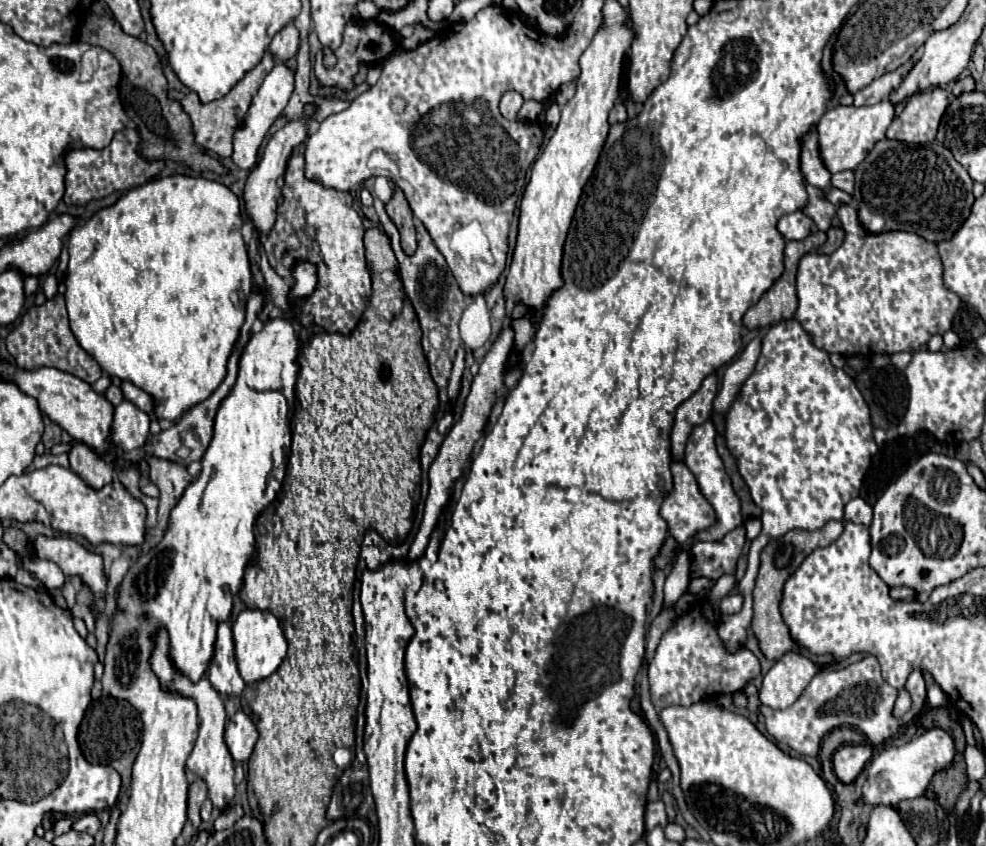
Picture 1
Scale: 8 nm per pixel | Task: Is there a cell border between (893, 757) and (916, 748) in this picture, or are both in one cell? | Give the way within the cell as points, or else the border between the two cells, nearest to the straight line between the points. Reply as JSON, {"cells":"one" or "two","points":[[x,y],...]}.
{"cells":"one","points":[[904,756]]}

